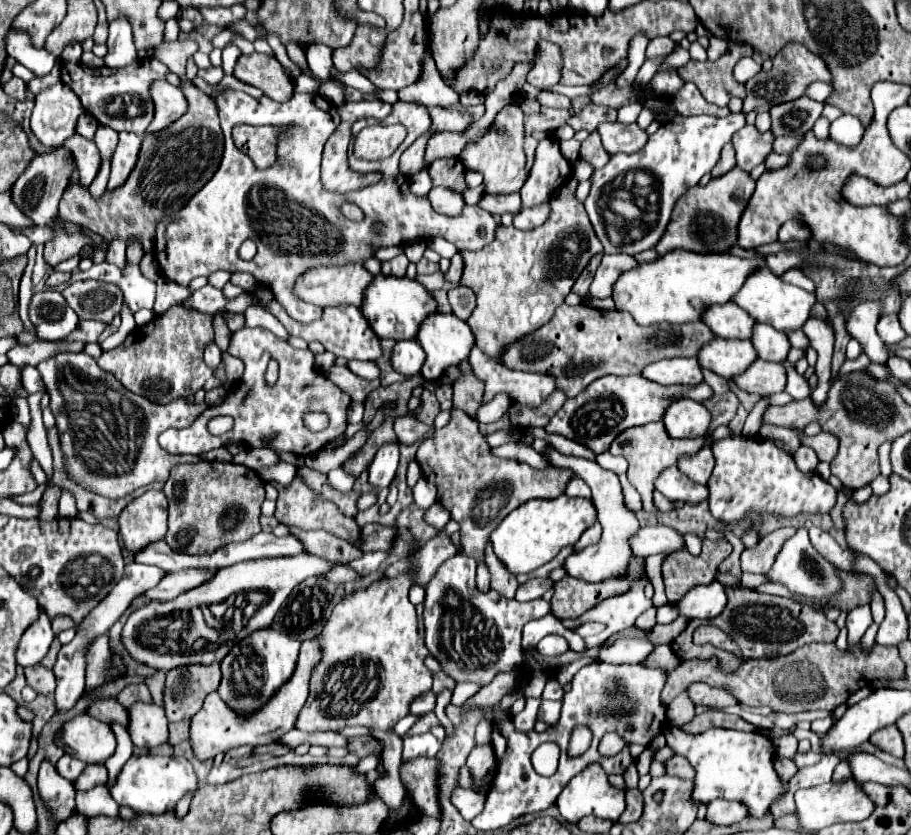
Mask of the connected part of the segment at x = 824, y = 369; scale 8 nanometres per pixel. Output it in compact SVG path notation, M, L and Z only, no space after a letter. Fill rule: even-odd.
M810 317L806 321L806 327L802 327L802 331L808 335L810 347L814 347L818 351L816 373L818 373L820 381L812 393L812 399L814 399L814 403L820 405L826 399L826 393L830 389L830 361L832 361L832 347L834 347L832 325L828 319Z

